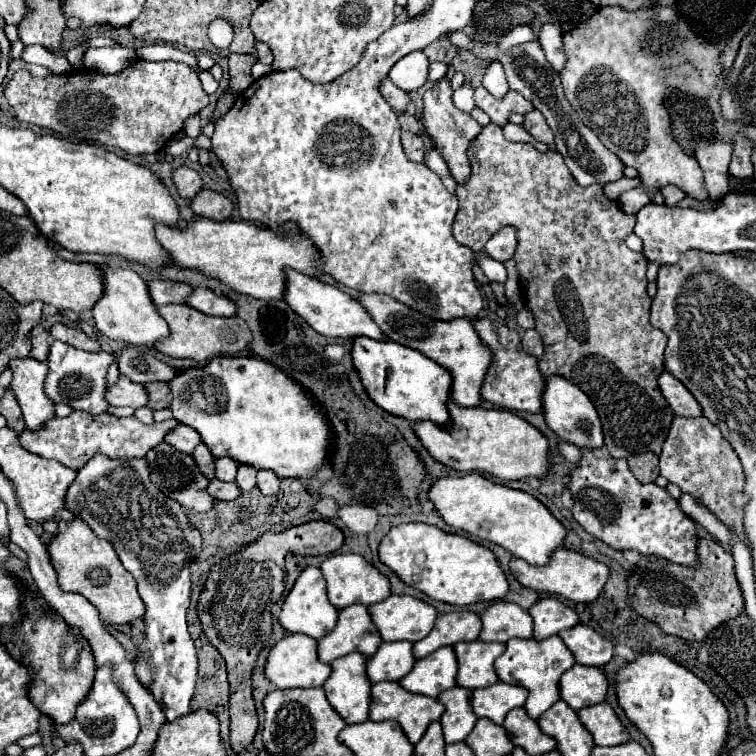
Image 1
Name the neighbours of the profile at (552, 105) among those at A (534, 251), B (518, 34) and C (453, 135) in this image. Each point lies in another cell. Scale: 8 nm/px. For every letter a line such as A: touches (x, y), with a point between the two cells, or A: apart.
A: touches (571, 172)
B: touches (514, 45)
C: apart

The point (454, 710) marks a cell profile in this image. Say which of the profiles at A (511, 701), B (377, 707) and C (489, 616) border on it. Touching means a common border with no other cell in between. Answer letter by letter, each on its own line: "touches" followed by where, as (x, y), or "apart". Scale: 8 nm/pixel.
A: touches (472, 707)
B: touches (443, 705)
C: apart

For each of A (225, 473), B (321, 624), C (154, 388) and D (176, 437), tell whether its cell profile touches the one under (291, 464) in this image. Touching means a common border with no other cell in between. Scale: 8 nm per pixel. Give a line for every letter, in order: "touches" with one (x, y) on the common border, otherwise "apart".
A: touches (229, 457)
B: apart
C: touches (171, 395)
D: touches (193, 429)

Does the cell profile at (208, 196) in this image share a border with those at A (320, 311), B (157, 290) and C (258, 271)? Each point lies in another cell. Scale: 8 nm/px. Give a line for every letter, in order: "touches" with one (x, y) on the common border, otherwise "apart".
A: apart
B: apart
C: touches (212, 219)

